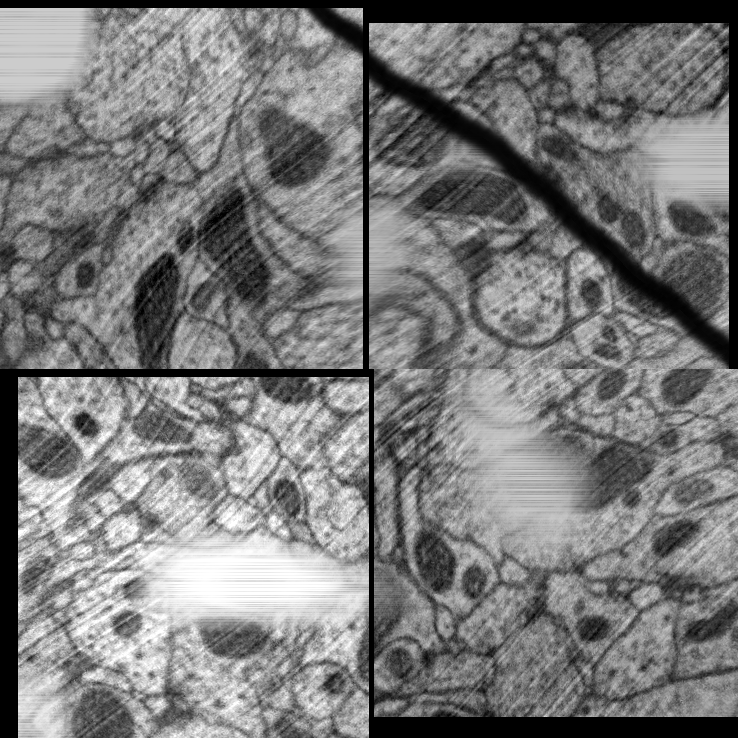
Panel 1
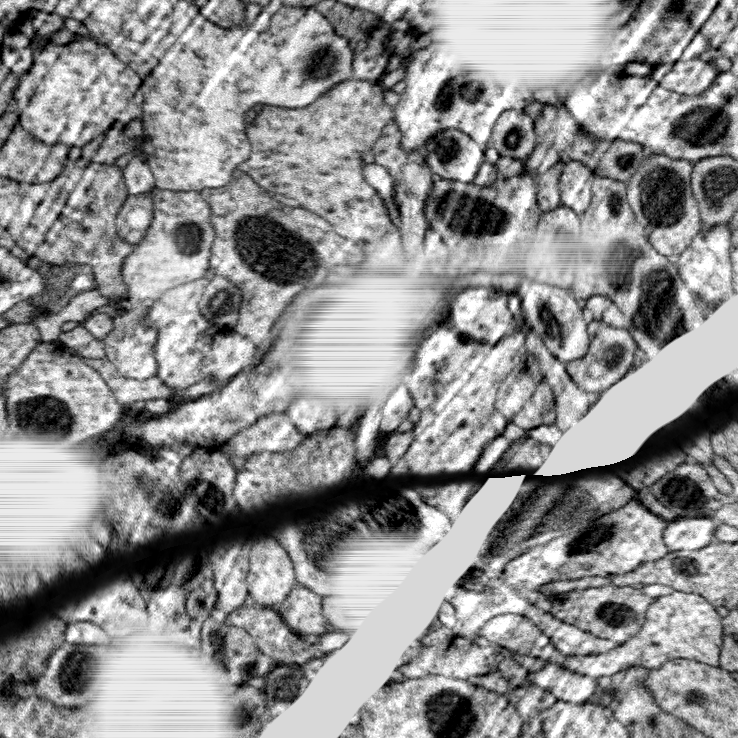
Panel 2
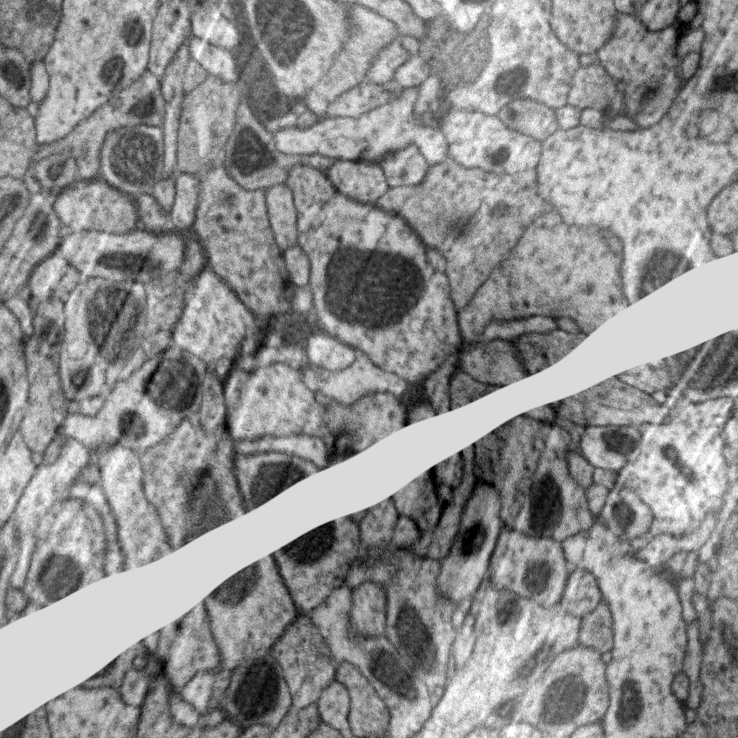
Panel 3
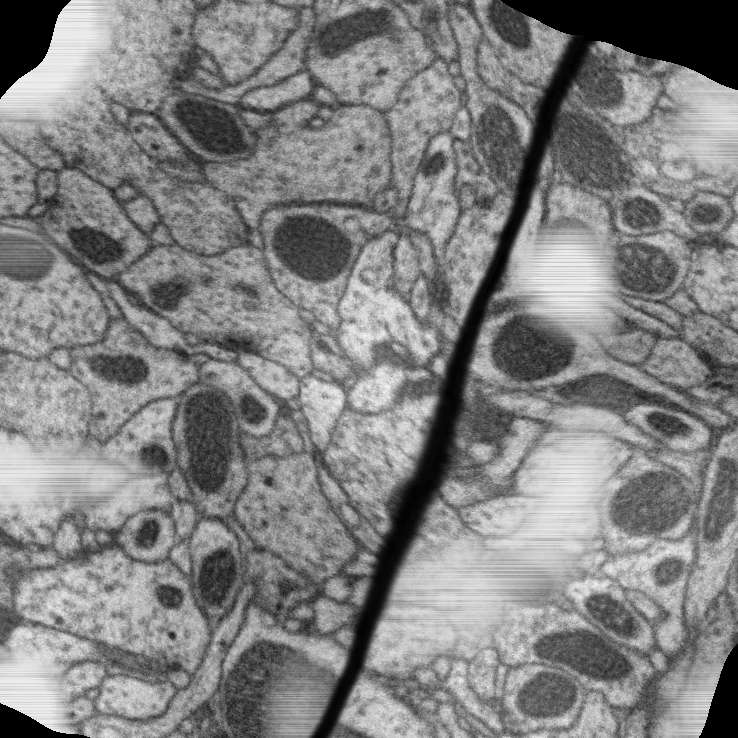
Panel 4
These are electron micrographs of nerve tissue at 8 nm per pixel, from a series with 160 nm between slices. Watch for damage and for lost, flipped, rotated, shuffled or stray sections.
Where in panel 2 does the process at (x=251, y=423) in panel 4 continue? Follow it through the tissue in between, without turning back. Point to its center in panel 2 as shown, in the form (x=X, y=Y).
(x=558, y=320)

